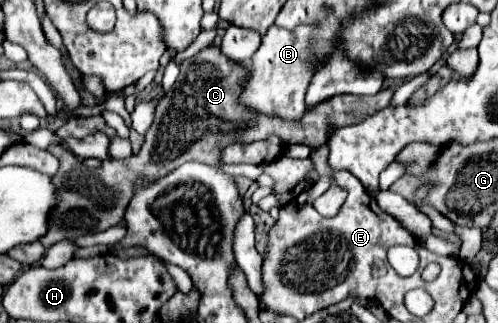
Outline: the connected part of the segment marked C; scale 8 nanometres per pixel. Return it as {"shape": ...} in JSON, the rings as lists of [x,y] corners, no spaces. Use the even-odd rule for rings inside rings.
{"shape":[[[208,45],[196,57],[182,61],[182,71],[174,87],[156,107],[156,117],[144,137],[144,145],[136,155],[128,159],[104,161],[98,169],[90,169],[66,147],[50,145],[48,151],[60,159],[60,171],[54,179],[58,185],[60,201],[58,209],[50,215],[50,233],[42,237],[42,245],[48,249],[62,239],[100,233],[118,225],[128,203],[134,197],[136,183],[150,185],[166,177],[186,161],[220,165],[220,153],[226,145],[262,141],[270,135],[278,135],[284,143],[304,143],[308,147],[318,147],[328,139],[330,127],[340,129],[344,125],[358,123],[372,113],[386,109],[392,99],[390,89],[382,89],[372,97],[336,95],[314,107],[306,107],[300,121],[284,121],[280,117],[258,113],[256,109],[240,103],[246,71],[248,69],[242,63],[230,61],[226,55],[222,55],[220,47],[216,45]]]}

